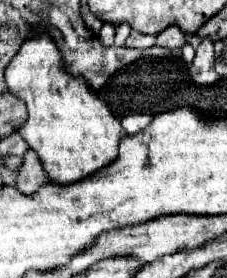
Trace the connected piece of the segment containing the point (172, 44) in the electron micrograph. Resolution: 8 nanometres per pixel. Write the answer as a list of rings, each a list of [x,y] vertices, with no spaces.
[[[170,26],[156,34],[156,46],[160,48],[182,48],[186,44],[186,36],[178,26]]]

